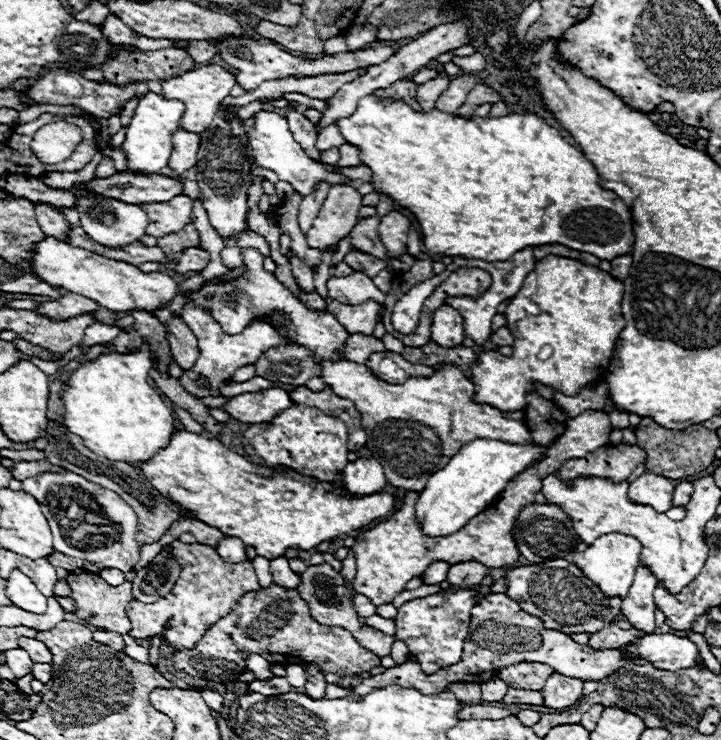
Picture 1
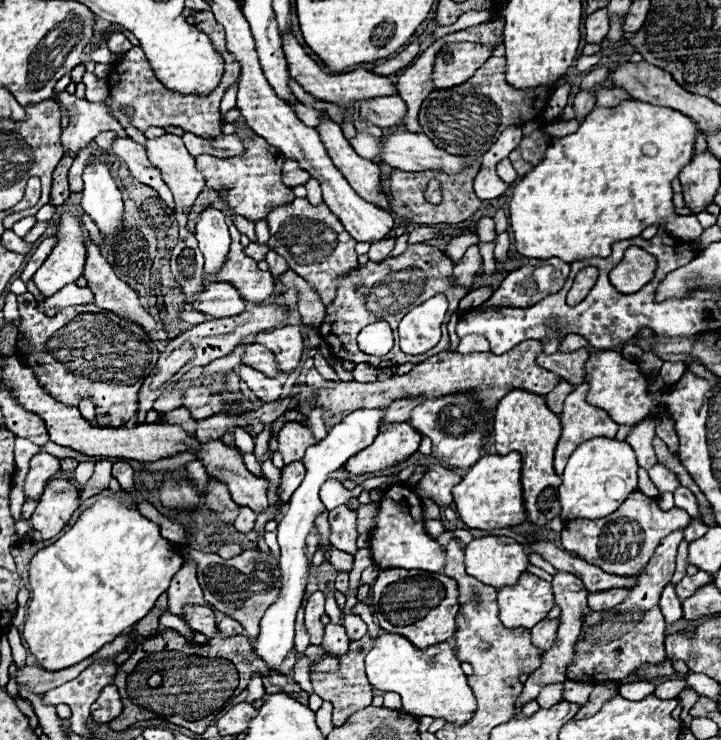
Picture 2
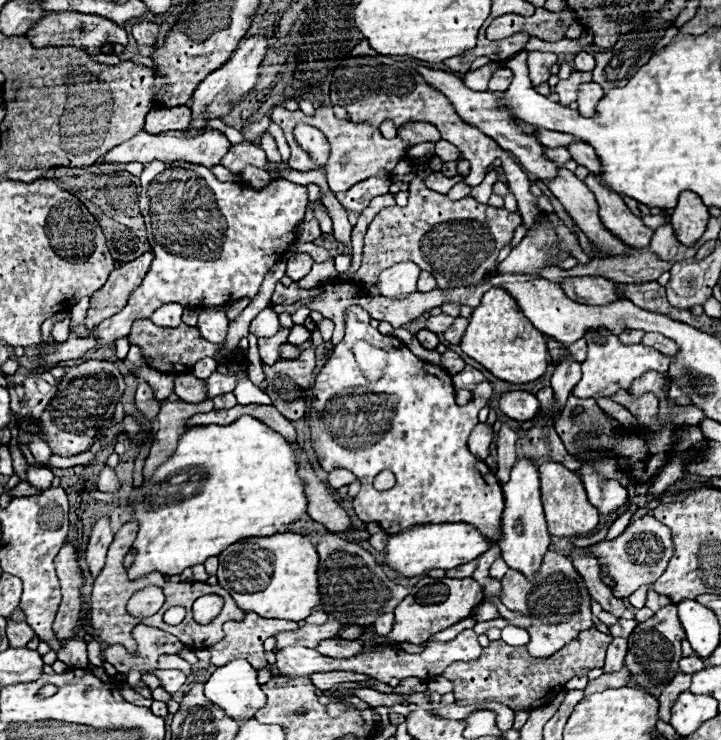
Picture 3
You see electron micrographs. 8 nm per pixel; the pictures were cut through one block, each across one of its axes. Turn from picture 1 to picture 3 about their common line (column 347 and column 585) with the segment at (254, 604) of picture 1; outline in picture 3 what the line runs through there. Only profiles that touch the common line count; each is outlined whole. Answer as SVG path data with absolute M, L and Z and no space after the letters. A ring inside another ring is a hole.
M588 628L550 658L532 658L524 646L508 646L502 640L494 640L482 650L482 658L474 662L454 662L446 672L442 672L442 676L454 682L458 706L468 706L480 700L496 700L512 710L532 710L550 704L552 698L564 690L564 684L570 678L602 668L606 646L610 642L612 638L608 634Z

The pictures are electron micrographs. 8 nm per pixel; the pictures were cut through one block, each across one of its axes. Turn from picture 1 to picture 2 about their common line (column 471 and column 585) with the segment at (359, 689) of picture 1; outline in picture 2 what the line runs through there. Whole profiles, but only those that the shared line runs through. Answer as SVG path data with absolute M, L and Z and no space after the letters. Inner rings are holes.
M676 530L660 540L654 556L650 558L646 570L638 576L638 586L632 588L626 602L622 606L614 606L614 610L586 610L584 630L580 634L574 662L568 666L568 678L574 682L606 682L606 680L626 680L634 674L642 664L662 664L666 660L664 654L664 638L666 638L666 622L660 612L658 600L666 584L670 582L676 568L676 550L684 540L684 530Z

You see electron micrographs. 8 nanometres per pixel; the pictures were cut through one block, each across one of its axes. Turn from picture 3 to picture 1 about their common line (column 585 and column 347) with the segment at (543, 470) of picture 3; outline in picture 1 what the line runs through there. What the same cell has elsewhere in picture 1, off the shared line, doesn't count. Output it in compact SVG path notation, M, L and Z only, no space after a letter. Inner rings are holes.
M178 430L170 446L158 450L154 458L144 462L142 466L144 476L148 482L166 498L172 502L180 504L188 512L194 512L194 516L212 526L218 528L220 532L240 538L244 546L252 546L258 556L264 556L272 560L274 556L282 556L288 548L298 548L298 550L312 550L314 546L334 540L340 534L348 534L352 530L360 530L374 522L376 518L388 516L390 512L396 510L396 494L394 492L376 492L370 496L352 496L344 490L344 486L338 484L328 484L320 482L312 476L302 476L298 472L288 472L286 468L266 468L266 466L256 466L244 456L228 450L222 442L218 442L210 432L202 434L192 434L186 430Z

